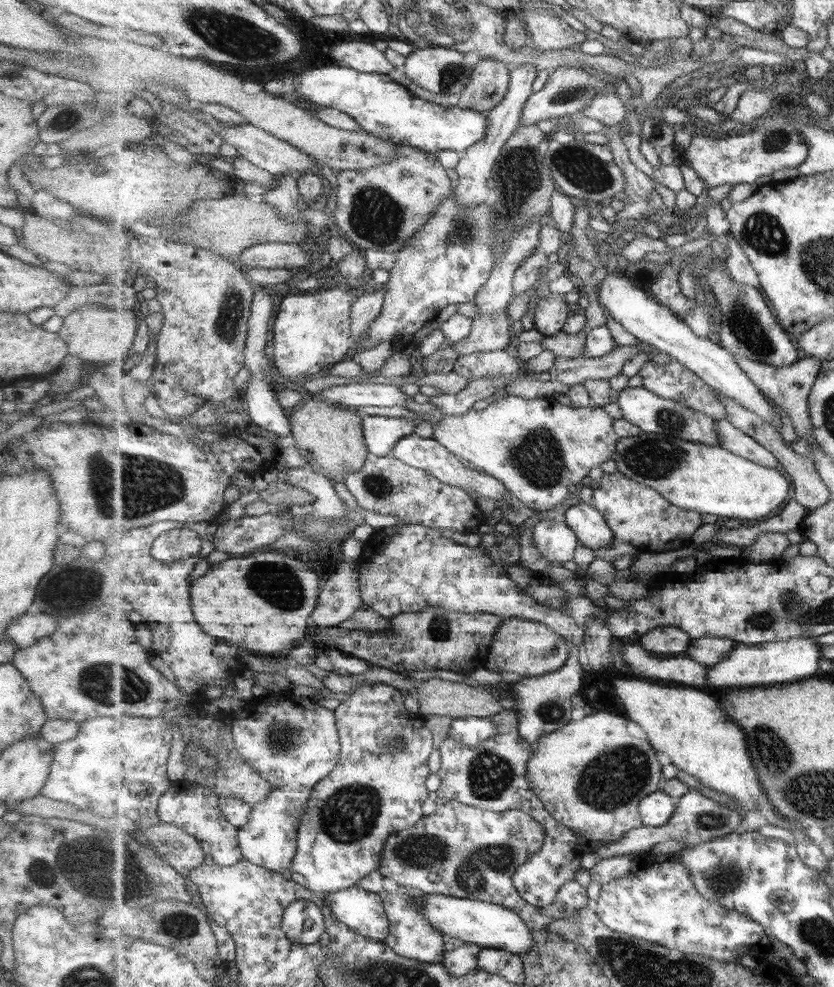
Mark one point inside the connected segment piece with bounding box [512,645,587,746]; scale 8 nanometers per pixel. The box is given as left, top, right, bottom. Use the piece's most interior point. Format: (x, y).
(545, 703)

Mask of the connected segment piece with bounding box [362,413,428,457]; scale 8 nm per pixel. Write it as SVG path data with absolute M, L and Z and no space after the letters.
M419 413L420 418L398 418L389 416L363 415L364 437L371 454L387 457L393 454L394 445L402 438L413 435L416 426L425 421L427 413Z

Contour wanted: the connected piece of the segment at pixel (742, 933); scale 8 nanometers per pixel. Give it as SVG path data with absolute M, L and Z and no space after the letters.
M651 853L648 857L640 854L636 857L634 869L629 876L613 880L602 886L600 895L596 901L597 914L602 921L611 927L611 930L623 934L630 934L647 942L655 942L671 950L683 951L685 954L701 955L714 958L718 961L738 961L740 956L751 954L757 956L771 946L772 938L767 934L766 927L759 924L746 914L741 914L736 910L729 910L719 903L711 902L705 898L693 883L691 873L687 867L676 858L671 858L662 864L650 864L648 858L656 858L657 855Z

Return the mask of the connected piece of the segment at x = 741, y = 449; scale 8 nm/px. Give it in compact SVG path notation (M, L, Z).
M718 420L718 433L722 446L733 454L738 454L741 458L755 462L757 465L767 466L767 468L779 469L781 466L781 462L768 448L748 434L741 432L729 420Z

